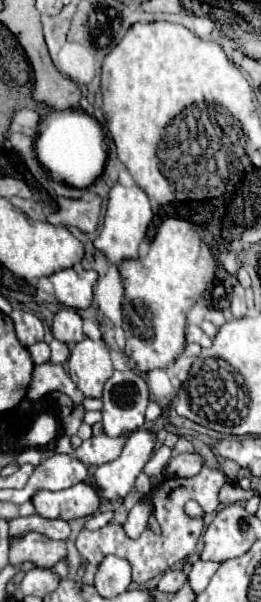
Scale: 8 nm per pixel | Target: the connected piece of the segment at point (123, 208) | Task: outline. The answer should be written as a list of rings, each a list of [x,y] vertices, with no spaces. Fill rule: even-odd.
[[[117,183],[109,193],[109,205],[107,205],[103,229],[101,229],[99,237],[93,241],[93,245],[115,267],[119,267],[127,259],[137,259],[139,245],[145,239],[145,233],[147,233],[151,219],[153,219],[153,211],[149,207],[149,197],[143,193],[143,189],[139,189],[137,185],[123,187]]]

